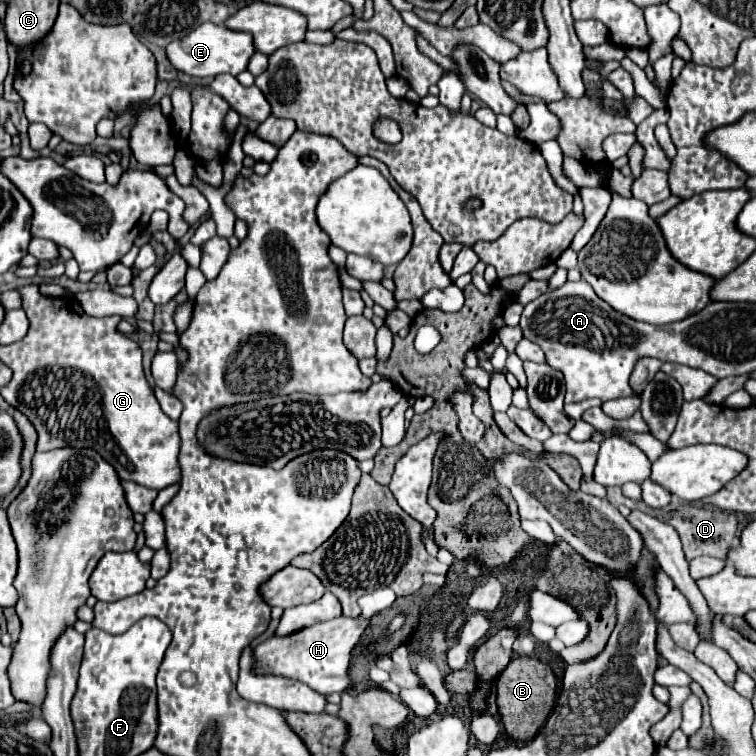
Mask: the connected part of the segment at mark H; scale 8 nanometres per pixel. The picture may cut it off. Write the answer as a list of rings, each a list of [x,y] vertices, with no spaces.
[[[336,617],[302,631],[296,631],[288,637],[272,637],[258,647],[254,647],[254,673],[258,675],[274,675],[292,681],[300,681],[314,691],[328,695],[328,693],[342,693],[348,685],[348,665],[350,653],[358,643],[360,635],[364,633],[368,621],[358,621],[350,617]]]

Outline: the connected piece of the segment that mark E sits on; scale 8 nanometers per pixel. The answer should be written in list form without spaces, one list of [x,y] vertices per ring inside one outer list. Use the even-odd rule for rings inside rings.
[[[202,23],[194,31],[190,31],[186,37],[172,41],[166,47],[166,55],[176,71],[182,71],[190,77],[216,77],[222,73],[238,75],[240,71],[246,69],[250,55],[254,53],[252,37],[250,33],[240,33],[240,31],[230,31],[222,25],[214,23]]]

